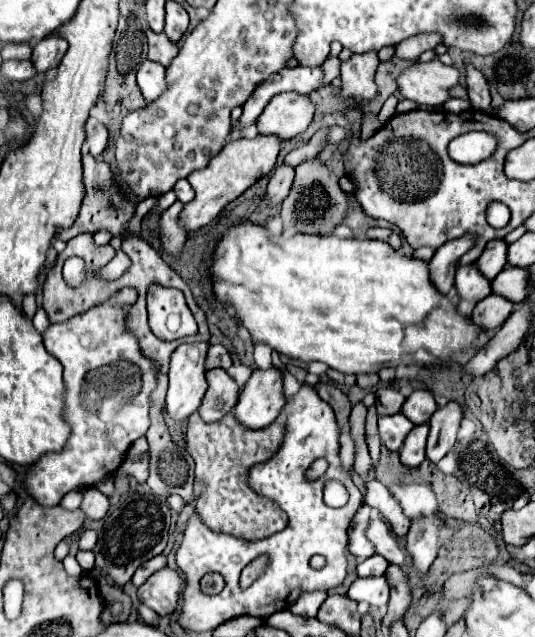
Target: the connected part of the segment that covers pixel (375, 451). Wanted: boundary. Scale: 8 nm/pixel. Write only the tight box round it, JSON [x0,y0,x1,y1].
[365,436,381,465]

